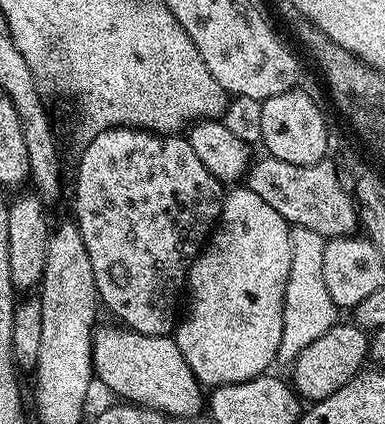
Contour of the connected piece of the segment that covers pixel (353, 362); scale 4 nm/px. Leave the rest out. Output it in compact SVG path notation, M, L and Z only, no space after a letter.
M336 323L321 339L313 339L309 347L305 347L293 362L295 381L293 388L304 402L314 403L333 395L340 387L345 387L349 379L353 379L368 364L369 333L354 323Z

